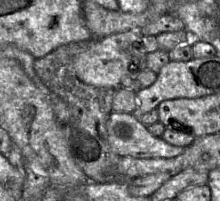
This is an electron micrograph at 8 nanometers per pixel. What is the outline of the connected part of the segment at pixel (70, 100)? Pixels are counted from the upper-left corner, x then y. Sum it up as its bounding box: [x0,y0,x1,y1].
[34,42,126,183]

